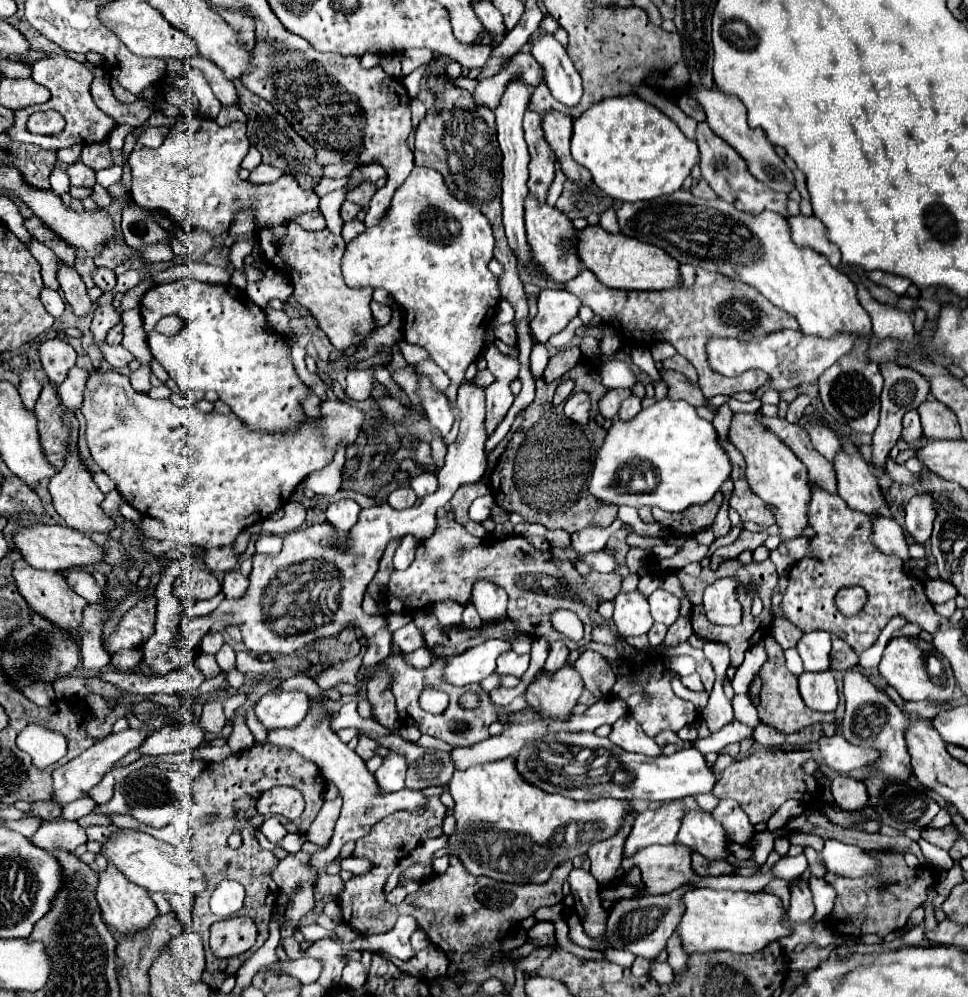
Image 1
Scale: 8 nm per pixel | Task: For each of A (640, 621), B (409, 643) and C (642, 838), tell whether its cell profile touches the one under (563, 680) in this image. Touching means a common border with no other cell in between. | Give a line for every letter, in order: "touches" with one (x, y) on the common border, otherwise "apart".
A: apart
B: apart
C: apart

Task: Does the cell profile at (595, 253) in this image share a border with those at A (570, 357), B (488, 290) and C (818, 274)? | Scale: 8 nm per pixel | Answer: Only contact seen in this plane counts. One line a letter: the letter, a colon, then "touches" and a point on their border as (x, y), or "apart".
A: apart
B: apart
C: touches (653, 245)

